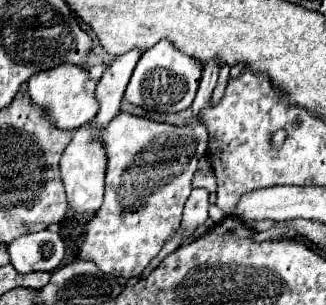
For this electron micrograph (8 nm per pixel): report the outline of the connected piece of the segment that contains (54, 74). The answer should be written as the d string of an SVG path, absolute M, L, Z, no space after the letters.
M58 65L44 73L36 73L28 79L26 85L26 93L30 95L32 105L40 107L52 121L52 125L62 131L74 131L82 127L98 113L98 101L94 99L94 89L96 83L90 81L86 69L78 65Z

